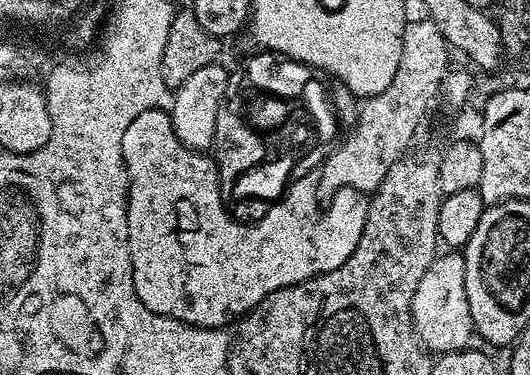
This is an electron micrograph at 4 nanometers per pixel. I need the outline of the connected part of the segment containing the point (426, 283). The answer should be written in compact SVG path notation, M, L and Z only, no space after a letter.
M459 252L443 253L436 256L421 276L421 284L417 284L417 292L413 292L411 301L411 323L415 326L415 336L436 355L464 349L470 343L467 341L473 338L469 300L465 296L465 260Z

